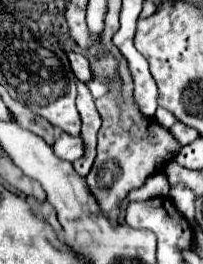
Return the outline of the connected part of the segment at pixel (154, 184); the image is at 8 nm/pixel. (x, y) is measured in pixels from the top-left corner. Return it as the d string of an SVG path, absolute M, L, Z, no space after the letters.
M157 172L155 176L147 178L147 182L135 190L129 192L129 200L149 200L149 198L157 198L157 196L167 196L169 190L169 180Z

